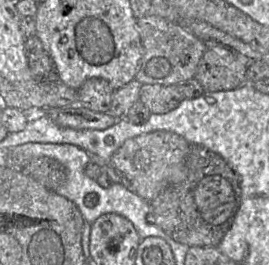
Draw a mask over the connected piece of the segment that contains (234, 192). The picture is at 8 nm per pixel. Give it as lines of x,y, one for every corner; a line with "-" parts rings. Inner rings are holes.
190,145
186,168
184,181
166,187
149,202
146,220
178,243
190,247
217,247
240,208
239,177
219,154
201,145

